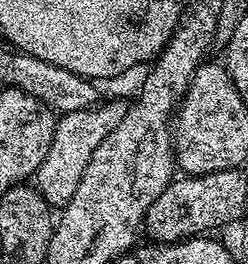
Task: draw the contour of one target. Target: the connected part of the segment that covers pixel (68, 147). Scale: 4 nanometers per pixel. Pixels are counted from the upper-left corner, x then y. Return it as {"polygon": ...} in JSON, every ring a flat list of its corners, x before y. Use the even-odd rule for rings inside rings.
{"polygon":[[112,101,109,105,97,104,91,109,70,111,57,120,54,139,50,143,50,151,46,151,46,159,36,168,34,185,41,196,52,207,63,207,78,191,78,183,82,183,82,171,86,171,86,163,90,163,90,155,98,151,98,143,122,123,128,113,129,102]]}

